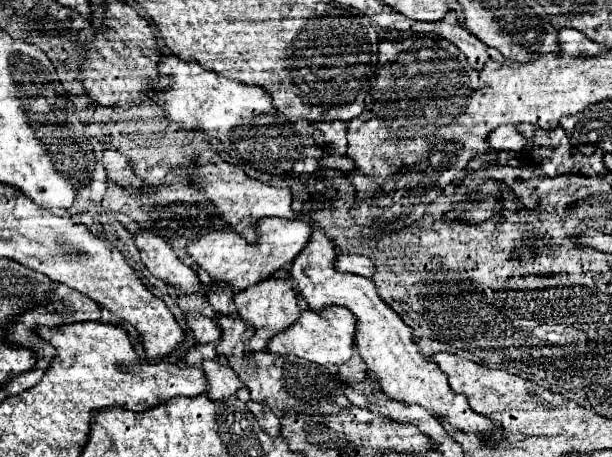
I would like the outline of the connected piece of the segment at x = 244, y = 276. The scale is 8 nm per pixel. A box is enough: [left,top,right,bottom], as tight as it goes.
[188,217,312,289]

